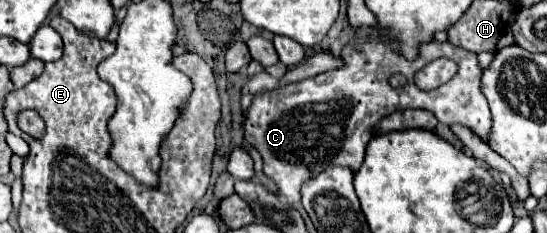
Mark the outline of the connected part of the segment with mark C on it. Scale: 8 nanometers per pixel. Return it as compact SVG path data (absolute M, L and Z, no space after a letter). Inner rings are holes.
M364 41L360 49L346 45L342 49L344 67L326 71L300 83L290 83L254 95L244 121L244 139L262 155L264 173L274 179L284 199L294 205L300 201L300 187L308 177L316 177L330 165L348 167L358 173L366 145L372 139L372 127L392 111L404 109L426 109L434 113L440 123L464 125L472 129L482 141L488 139L492 117L488 101L480 91L482 69L476 53L454 47L450 43L426 43L420 47L420 55L414 61L402 57L392 43ZM436 57L448 57L458 63L458 73L444 85L424 91L416 87L414 75ZM400 73L408 79L408 85L392 89L388 79Z

